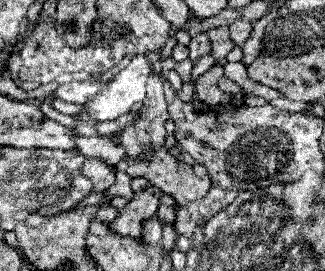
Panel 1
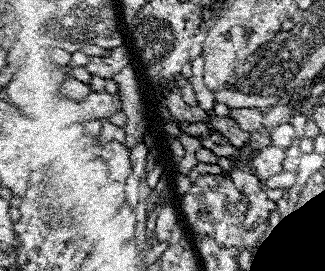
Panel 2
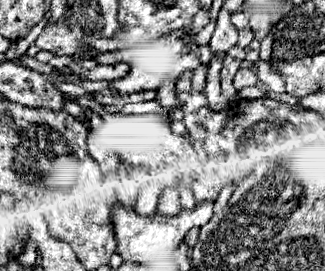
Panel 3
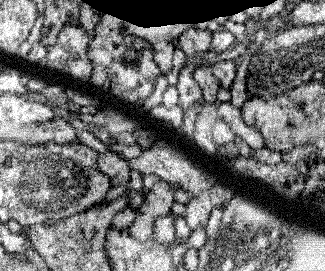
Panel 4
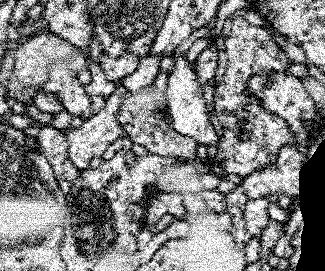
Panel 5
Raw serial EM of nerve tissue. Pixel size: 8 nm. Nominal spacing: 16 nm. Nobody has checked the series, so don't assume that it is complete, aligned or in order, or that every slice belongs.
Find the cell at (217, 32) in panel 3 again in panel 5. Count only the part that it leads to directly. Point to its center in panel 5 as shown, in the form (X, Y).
(215, 202)

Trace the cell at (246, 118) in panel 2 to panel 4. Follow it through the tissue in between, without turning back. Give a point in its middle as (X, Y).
(224, 71)

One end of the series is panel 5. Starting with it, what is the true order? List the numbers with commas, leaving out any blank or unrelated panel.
5, 1, 2, 4, 3

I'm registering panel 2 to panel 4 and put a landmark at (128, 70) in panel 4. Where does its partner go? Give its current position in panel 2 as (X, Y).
(219, 204)

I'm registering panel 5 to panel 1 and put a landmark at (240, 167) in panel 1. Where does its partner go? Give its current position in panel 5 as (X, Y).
(88, 203)

